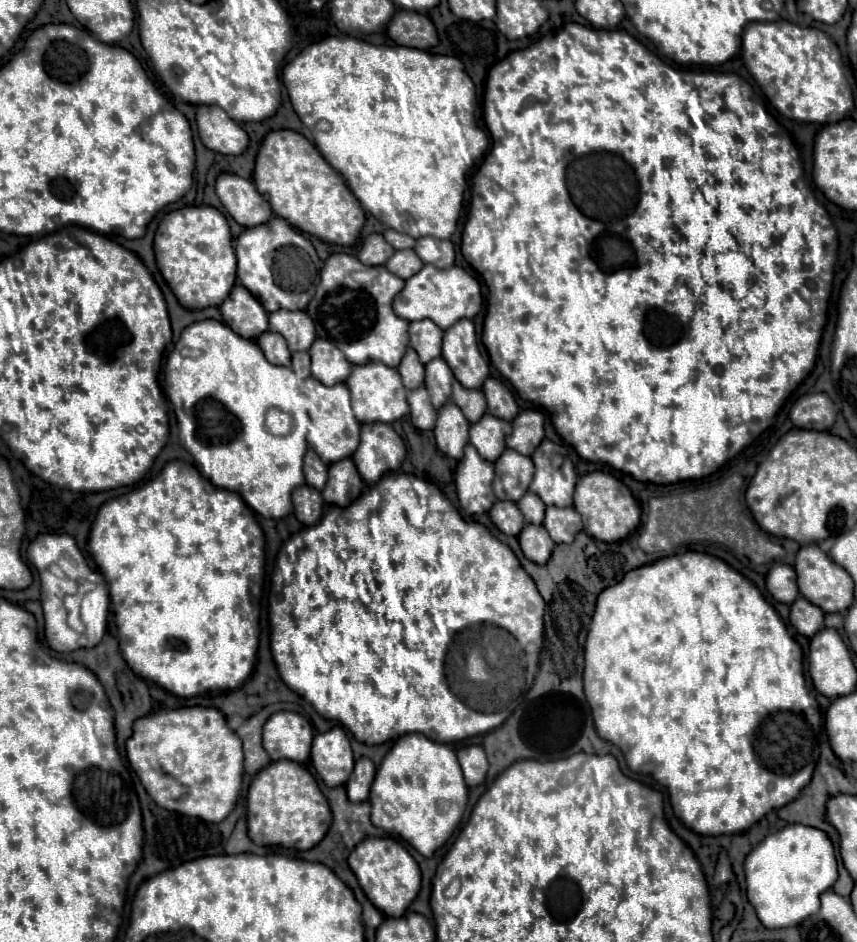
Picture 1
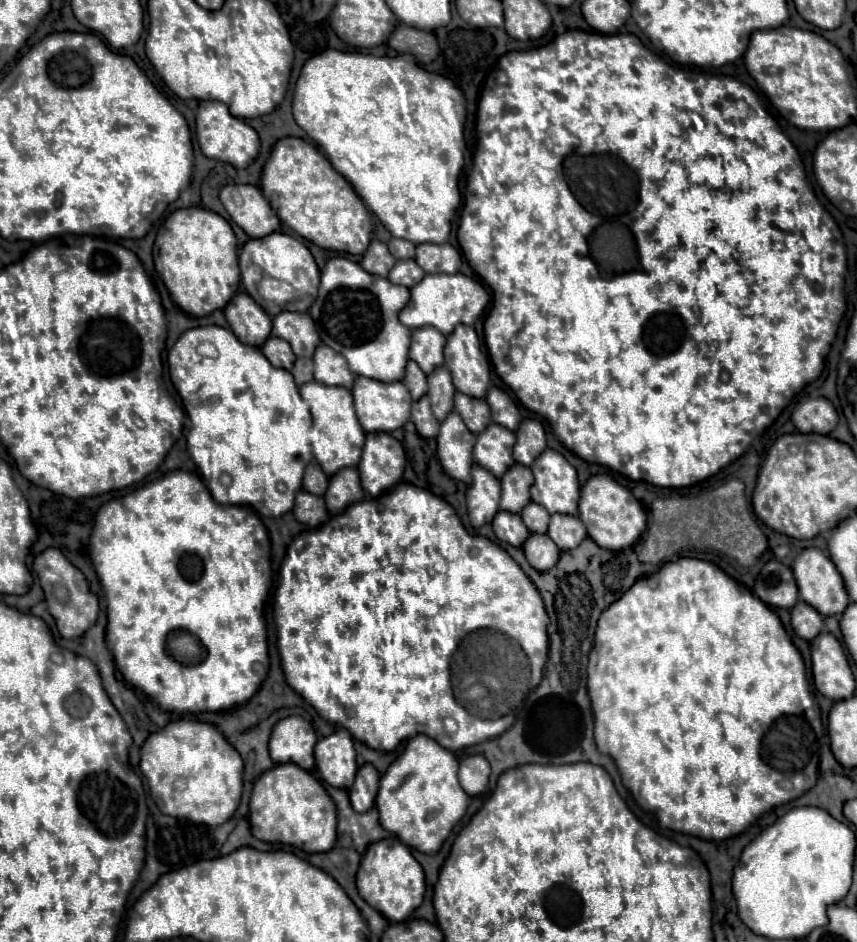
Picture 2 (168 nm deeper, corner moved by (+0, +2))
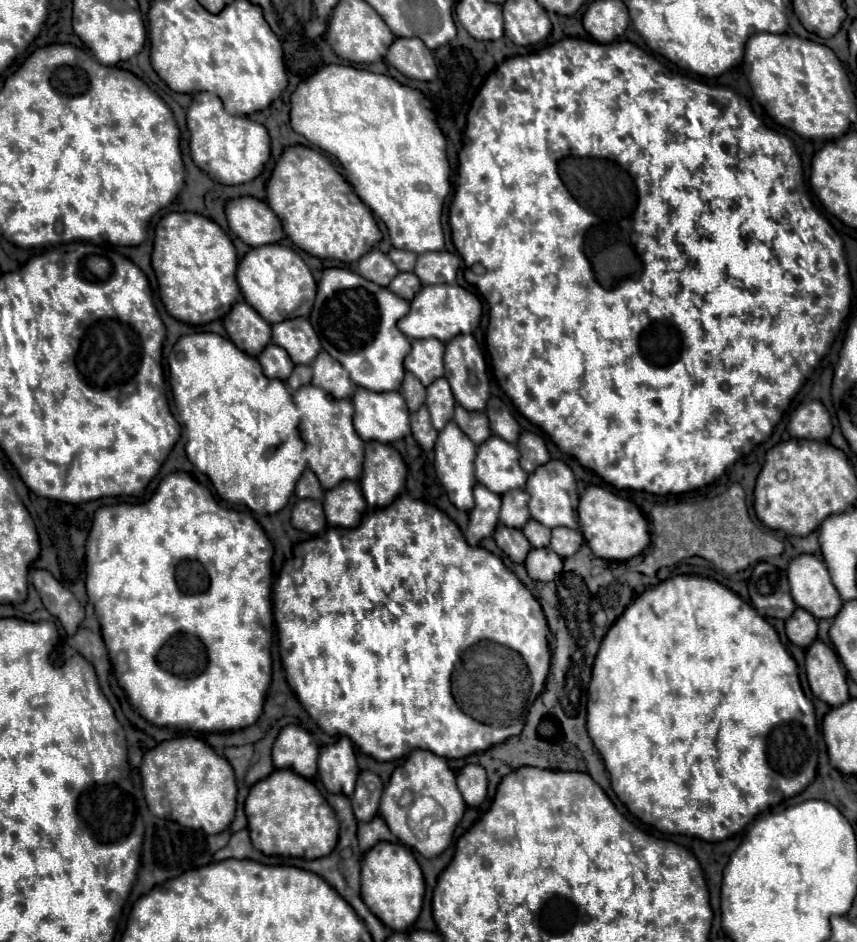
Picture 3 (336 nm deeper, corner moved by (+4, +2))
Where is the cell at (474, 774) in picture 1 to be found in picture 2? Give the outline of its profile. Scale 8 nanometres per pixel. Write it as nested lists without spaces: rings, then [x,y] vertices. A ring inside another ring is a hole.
[[[470,755],[460,761],[458,779],[460,779],[462,789],[470,797],[484,793],[488,785],[488,777],[490,777],[490,765],[482,755]]]

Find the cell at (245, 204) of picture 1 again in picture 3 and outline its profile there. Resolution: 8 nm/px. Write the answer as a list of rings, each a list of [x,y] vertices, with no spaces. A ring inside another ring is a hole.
[[[256,197],[230,199],[224,205],[230,229],[250,247],[276,243],[284,237],[280,219],[274,211]]]

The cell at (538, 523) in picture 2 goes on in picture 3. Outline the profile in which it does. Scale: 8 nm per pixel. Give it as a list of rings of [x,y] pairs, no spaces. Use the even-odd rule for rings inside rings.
[[[530,519],[528,525],[524,525],[522,533],[528,537],[532,547],[548,547],[548,543],[550,543],[550,529],[540,525],[538,521]]]

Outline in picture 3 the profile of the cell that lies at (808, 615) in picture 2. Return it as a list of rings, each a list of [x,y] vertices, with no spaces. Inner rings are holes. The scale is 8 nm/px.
[[[796,609],[786,621],[786,635],[798,647],[808,647],[818,635],[818,623],[806,609]]]

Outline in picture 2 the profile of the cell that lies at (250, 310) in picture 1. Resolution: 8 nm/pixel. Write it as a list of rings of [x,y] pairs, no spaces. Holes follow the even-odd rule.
[[[238,293],[224,309],[226,321],[236,337],[250,347],[262,347],[262,343],[270,337],[272,319],[260,305],[248,297],[248,293]]]

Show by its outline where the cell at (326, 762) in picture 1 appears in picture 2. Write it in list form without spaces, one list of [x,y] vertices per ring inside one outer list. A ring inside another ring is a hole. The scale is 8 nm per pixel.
[[[338,729],[316,743],[316,767],[328,785],[340,789],[352,787],[358,767],[352,735],[346,729]]]

